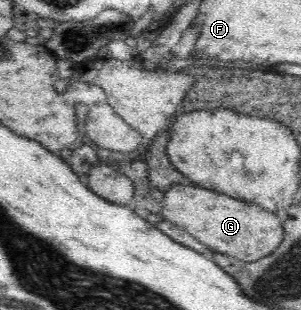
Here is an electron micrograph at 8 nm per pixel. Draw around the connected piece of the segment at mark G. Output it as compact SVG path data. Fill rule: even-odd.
M173 184L164 193L161 205L161 214L166 221L185 229L216 253L229 255L237 260L255 262L265 258L277 250L283 240L283 223L275 213L251 202L217 194L213 190Z

